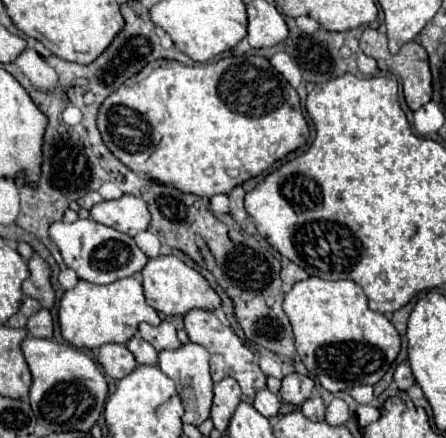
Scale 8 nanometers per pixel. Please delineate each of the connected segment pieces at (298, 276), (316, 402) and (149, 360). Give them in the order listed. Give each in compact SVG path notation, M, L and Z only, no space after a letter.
M289 262L289 266L281 270L281 280L283 280L283 290L285 290L285 292L291 290L295 282L305 280L305 278L309 278L309 274L307 274L301 266L297 266L297 264L293 264L293 262Z
M311 396L311 398L301 406L301 412L303 412L309 420L313 420L313 422L325 420L325 404L323 404L323 400L321 400L319 396Z
M139 334L129 340L127 348L133 352L137 364L149 364L149 366L157 366L157 364L159 364L159 354L157 354L157 350L155 350L149 342L145 342Z

